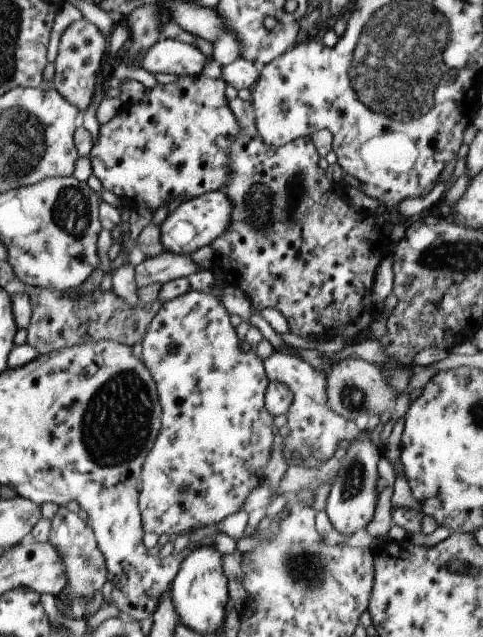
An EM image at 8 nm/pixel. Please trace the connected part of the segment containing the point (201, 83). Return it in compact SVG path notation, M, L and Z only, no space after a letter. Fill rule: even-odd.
M200 73L198 76L180 76L176 83L168 85L157 84L146 96L139 102L124 106L124 108L105 125L100 125L98 141L93 143L89 156L91 162L91 171L103 186L103 189L115 193L122 201L129 205L149 208L152 212L160 207L172 202L177 197L185 197L184 200L190 200L205 195L209 192L217 192L229 181L229 147L239 133L238 121L233 112L229 109L228 99L225 97L226 83L220 78L204 76Z

